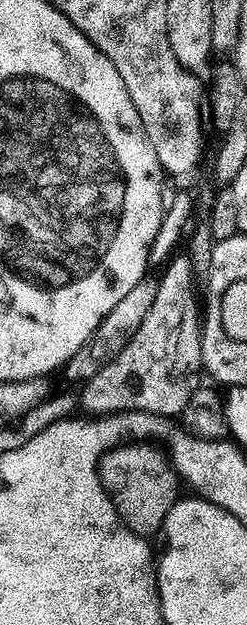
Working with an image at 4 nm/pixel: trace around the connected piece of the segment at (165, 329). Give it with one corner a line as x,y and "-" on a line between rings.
175,255
166,264
163,278
158,278
157,295
149,313
137,327
137,335
97,375
93,375
82,386
81,409
87,415
108,413
156,413
159,416
178,418
190,401
190,397
201,386
199,373
203,368
203,338
201,336
201,311
195,303
196,276
191,272
191,264
185,255

